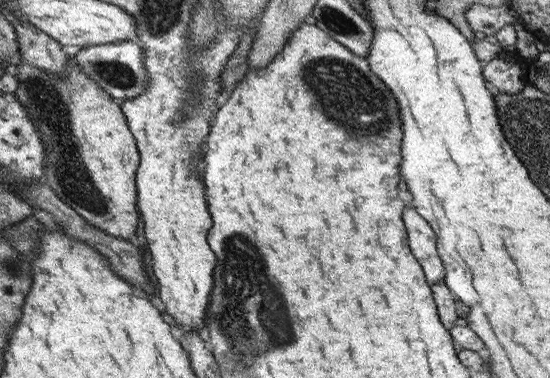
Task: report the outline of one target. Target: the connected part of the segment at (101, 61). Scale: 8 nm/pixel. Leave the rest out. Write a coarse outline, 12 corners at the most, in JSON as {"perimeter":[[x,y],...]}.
{"perimeter":[[137,40],[85,45],[75,62],[115,100],[148,86]]}

